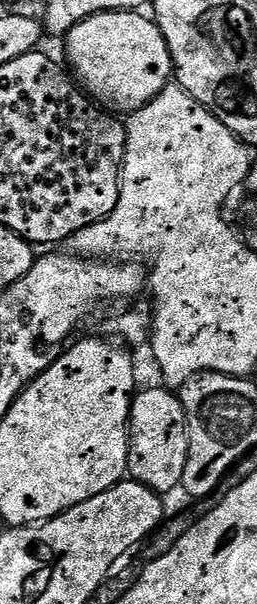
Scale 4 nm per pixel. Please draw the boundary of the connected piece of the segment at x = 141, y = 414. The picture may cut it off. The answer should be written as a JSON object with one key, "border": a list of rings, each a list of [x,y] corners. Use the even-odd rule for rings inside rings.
{"border":[[[173,389],[146,390],[135,393],[130,403],[130,460],[128,474],[159,496],[182,485],[184,464],[188,464],[190,437],[182,399]]]}

